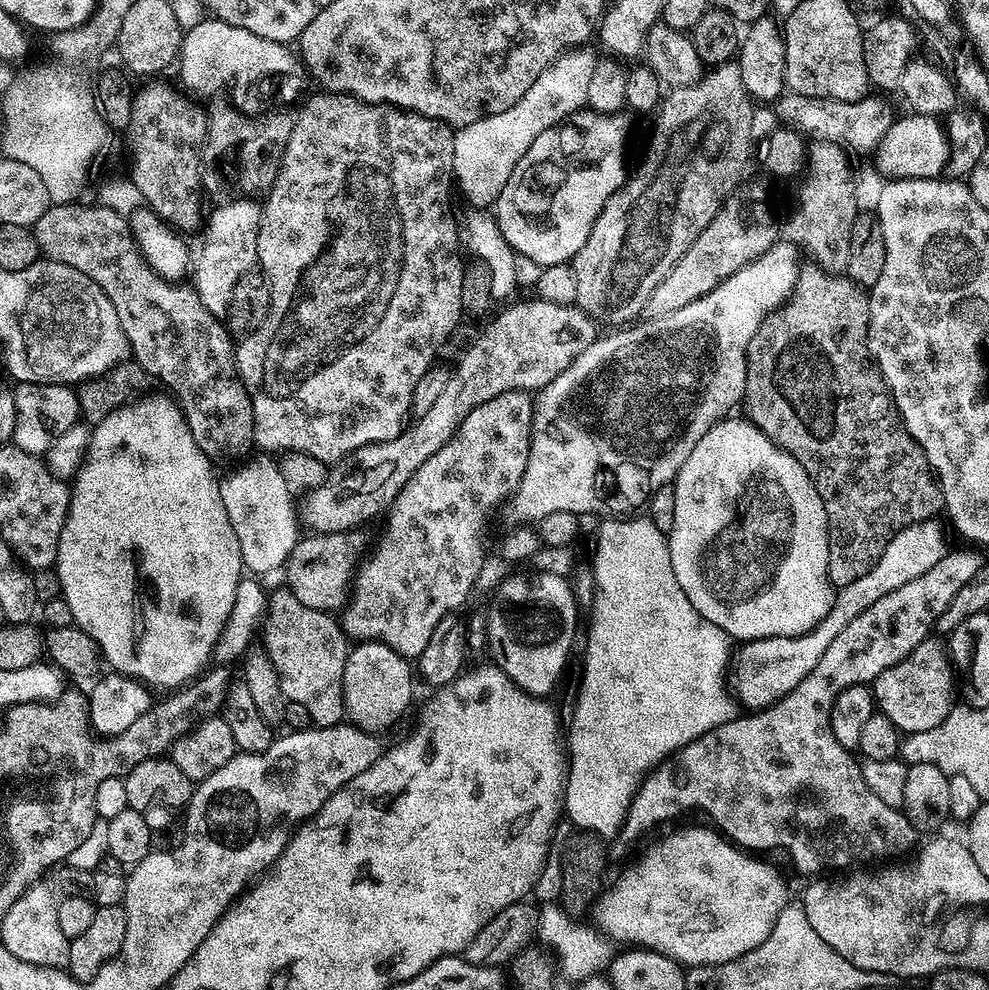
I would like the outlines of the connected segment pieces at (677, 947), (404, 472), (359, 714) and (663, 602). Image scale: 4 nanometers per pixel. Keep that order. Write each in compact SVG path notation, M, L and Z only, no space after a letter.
M707 827L684 828L681 832L670 833L665 840L658 841L641 858L640 864L626 869L617 878L616 885L610 890L608 888L599 897L598 903L595 905L594 915L596 914L597 920L595 923L598 925L599 930L619 942L630 940L631 945L643 946L654 952L663 952L664 955L672 957L673 960L684 966L689 966L688 964L713 964L713 966L729 964L731 960L737 960L742 954L762 946L762 942L766 942L766 938L770 938L770 930L774 930L774 922L778 922L778 914L782 914L782 910L790 902L788 888L784 885L787 884L785 877L768 872L768 868L760 868L760 864L752 864L752 860L744 860L744 856L736 856L736 852L732 852L732 848L728 848L728 844L720 844L721 833L715 827Z
M541 298L541 300L524 300L521 304L509 303L508 310L484 332L484 337L468 352L468 357L457 366L449 380L443 381L443 388L433 409L415 421L416 426L409 425L399 436L386 442L367 444L356 452L351 452L343 461L341 472L334 471L320 488L307 495L308 500L302 504L302 520L305 525L309 524L312 532L351 532L359 529L359 524L372 520L376 515L387 513L396 501L396 495L410 482L414 470L430 458L430 454L438 454L450 438L458 430L458 426L474 410L474 406L482 406L482 402L490 402L490 398L498 398L498 394L507 392L535 393L544 388L554 378L558 378L570 362L576 358L588 346L598 339L596 327L597 321L579 306L570 304L557 304L555 300Z
M377 640L361 641L349 649L344 671L344 711L351 723L366 732L382 734L396 723L412 702L414 672L405 657Z
M604 518L599 521L600 529L596 532L596 562L590 566L595 580L595 599L590 606L592 612L592 630L588 634L588 646L584 650L584 673L580 676L580 693L576 696L576 705L572 708L572 721L566 724L566 779L564 782L564 803L566 816L585 833L603 838L605 841L619 837L628 807L632 804L632 796L639 788L641 780L660 763L667 760L677 748L683 748L690 741L702 734L722 726L733 719L733 697L724 689L724 667L729 667L733 641L714 622L706 622L694 606L690 606L690 598L682 594L682 586L678 586L678 578L674 578L674 566L670 566L670 550L668 537L654 522L647 518Z

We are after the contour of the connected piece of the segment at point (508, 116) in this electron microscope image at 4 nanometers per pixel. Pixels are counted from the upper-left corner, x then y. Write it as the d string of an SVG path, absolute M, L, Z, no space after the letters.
M589 49L564 53L534 80L522 99L502 114L485 116L454 135L453 177L465 198L478 210L495 205L514 166L540 134L587 107L590 80L596 77L596 58Z

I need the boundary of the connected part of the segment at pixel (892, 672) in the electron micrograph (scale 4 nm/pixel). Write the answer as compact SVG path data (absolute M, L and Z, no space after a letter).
M940 638L923 640L902 662L882 670L870 687L876 707L901 733L932 730L947 718L952 708L952 664L949 645Z

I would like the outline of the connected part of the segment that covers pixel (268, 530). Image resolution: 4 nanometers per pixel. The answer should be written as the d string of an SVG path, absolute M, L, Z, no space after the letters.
M260 454L251 460L241 463L236 472L221 481L220 493L227 517L238 535L245 569L261 576L279 567L281 569L287 563L302 528L298 506L294 504L295 495L286 485L279 463L268 454Z

